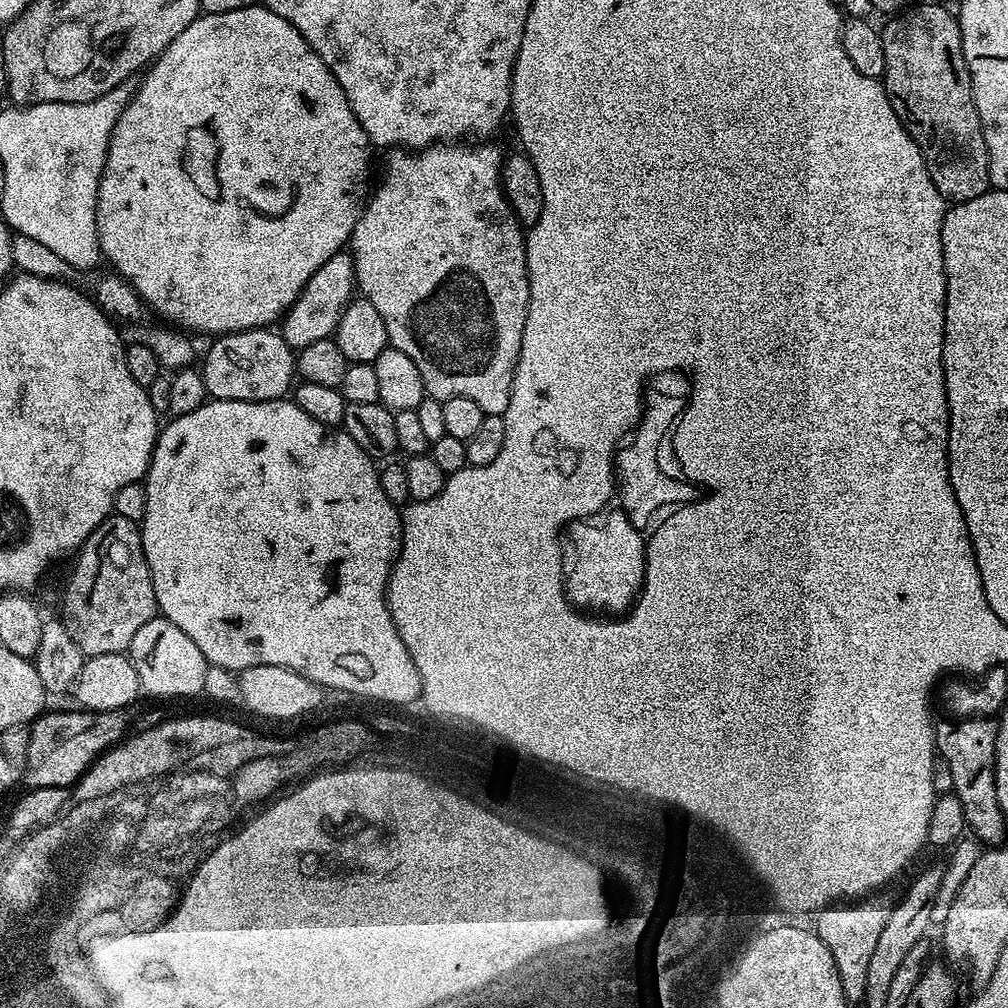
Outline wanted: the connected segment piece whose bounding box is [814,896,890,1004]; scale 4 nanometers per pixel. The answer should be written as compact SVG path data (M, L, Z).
M881 897L864 898L857 902L852 902L850 906L847 904L836 904L823 909L817 915L817 922L814 925L814 930L823 942L827 949L830 950L831 956L835 960L835 965L838 966L839 978L842 979L843 994L850 1004L858 1004L863 1001L865 996L866 978L868 976L868 967L871 957L876 948L880 933L889 918L890 908L888 904L884 904Z

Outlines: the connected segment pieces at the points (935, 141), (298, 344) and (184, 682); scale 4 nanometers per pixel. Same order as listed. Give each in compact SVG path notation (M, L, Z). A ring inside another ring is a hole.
M920 4L893 15L880 32L886 66L882 83L904 129L922 150L926 170L949 205L989 191L988 151L972 97L960 21L940 4Z
M351 251L335 252L306 282L292 307L284 313L278 324L278 331L293 350L310 346L310 342L329 339L335 333L344 308L354 296L356 270L352 265Z
M162 615L153 616L146 626L142 626L142 630L138 630L138 634L134 634L134 642L130 642L126 655L132 661L134 670L138 670L138 682L147 695L149 692L152 696L196 696L205 691L210 669L207 658L184 631L178 630L174 622Z

